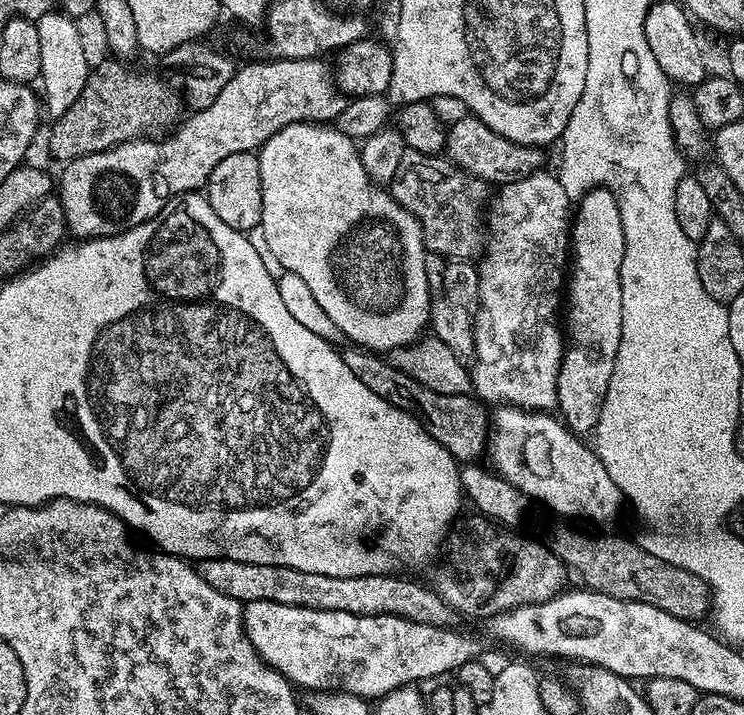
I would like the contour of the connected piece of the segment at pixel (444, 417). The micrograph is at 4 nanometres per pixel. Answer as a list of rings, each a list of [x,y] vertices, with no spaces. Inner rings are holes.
[[[360,346],[348,347],[350,348],[343,349],[342,355],[346,366],[350,366],[354,375],[366,386],[370,386],[374,394],[386,398],[386,402],[399,408],[406,408],[419,417],[428,433],[439,444],[446,446],[446,450],[450,450],[456,461],[476,462],[481,459],[480,455],[485,455],[489,441],[490,412],[475,395],[435,393],[402,369],[396,369],[383,355]]]

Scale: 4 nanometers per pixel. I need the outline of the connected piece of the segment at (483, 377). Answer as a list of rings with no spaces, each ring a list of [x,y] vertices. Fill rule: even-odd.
[[[539,170],[501,183],[487,205],[486,247],[482,253],[484,261],[478,264],[480,291],[472,330],[474,359],[470,364],[472,387],[481,401],[492,406],[512,405],[537,412],[557,407],[556,383],[566,347],[562,331],[562,293],[570,264],[574,219],[573,201],[569,200],[559,175],[552,173],[551,176],[546,171]]]

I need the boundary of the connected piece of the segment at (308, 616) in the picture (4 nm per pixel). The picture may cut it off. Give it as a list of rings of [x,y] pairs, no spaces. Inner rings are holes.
[[[265,600],[247,601],[242,611],[244,633],[250,638],[256,653],[300,690],[349,692],[351,696],[379,698],[399,688],[419,685],[419,680],[455,673],[467,660],[475,660],[481,655],[479,642],[470,633],[459,632],[456,626],[443,628],[398,616],[359,616]]]

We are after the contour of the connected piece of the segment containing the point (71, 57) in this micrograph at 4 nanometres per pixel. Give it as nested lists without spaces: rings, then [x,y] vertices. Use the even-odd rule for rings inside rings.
[[[56,10],[48,12],[36,23],[38,36],[41,39],[42,72],[40,82],[41,85],[44,84],[44,96],[42,92],[42,98],[47,117],[52,120],[61,117],[81,96],[92,69],[91,63],[88,64],[82,34],[75,24],[77,23],[70,16]]]

